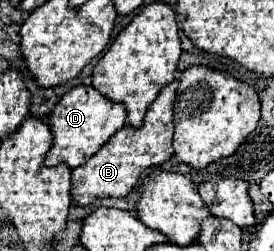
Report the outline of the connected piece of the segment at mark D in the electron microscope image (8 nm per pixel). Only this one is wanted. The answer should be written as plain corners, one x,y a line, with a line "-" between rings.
93,86
71,88
49,114
49,126
53,130
53,146
45,156
45,166
67,164
71,170
85,164
105,142
111,140
127,122
125,106
113,104
103,98

